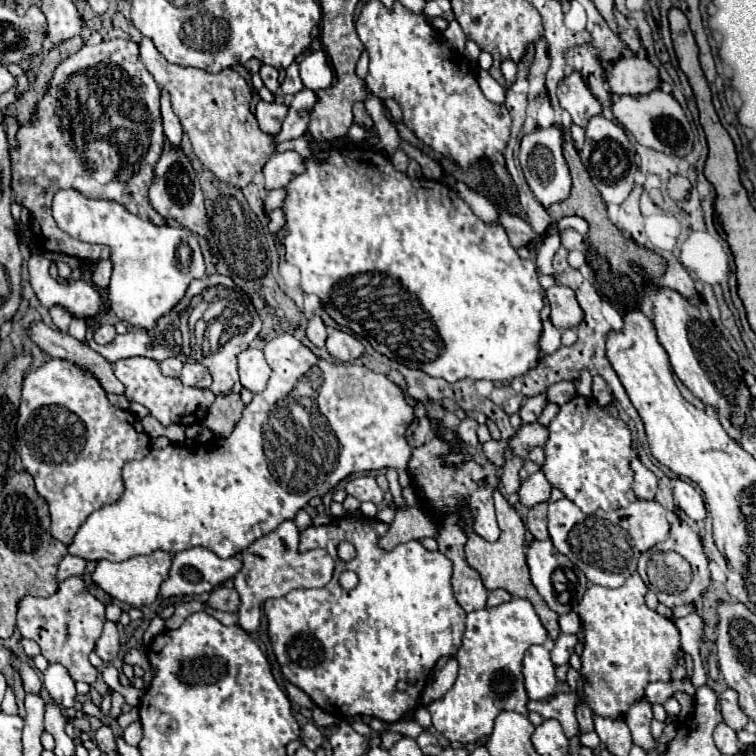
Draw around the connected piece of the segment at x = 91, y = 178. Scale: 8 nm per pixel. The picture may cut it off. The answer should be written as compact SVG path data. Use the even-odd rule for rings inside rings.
M106 40L100 44L84 44L76 54L68 56L54 70L48 90L36 104L36 112L26 126L16 132L18 146L10 148L12 162L12 192L14 200L30 210L32 214L32 236L44 252L58 252L74 256L82 262L100 262L110 256L110 250L102 244L88 244L72 238L70 234L58 230L50 206L52 196L62 188L72 188L82 192L86 198L116 200L126 206L128 212L150 220L156 226L166 224L166 220L150 206L148 186L154 178L154 166L164 150L164 130L160 116L160 88L152 74L146 70L138 56L138 44L132 40Z

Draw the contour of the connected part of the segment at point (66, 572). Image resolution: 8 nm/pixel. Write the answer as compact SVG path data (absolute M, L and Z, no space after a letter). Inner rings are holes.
M66 556L62 562L60 562L60 566L58 566L58 574L56 574L56 578L58 578L58 582L62 582L62 580L66 580L68 576L80 576L84 570L86 570L86 560L82 560L80 556Z

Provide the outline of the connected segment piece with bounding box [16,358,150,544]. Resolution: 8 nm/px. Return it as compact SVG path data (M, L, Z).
M54 358L46 360L40 368L24 376L16 434L24 470L32 474L38 494L44 496L50 506L50 534L64 544L72 544L78 528L94 510L120 498L124 490L122 466L130 458L144 458L150 452L150 438L130 410L112 406L104 388L94 378L86 376L78 366L70 364L68 360Z

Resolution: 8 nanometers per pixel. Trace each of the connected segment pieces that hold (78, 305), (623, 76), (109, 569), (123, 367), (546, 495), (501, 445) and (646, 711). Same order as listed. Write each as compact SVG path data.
M34 254L28 260L28 272L30 272L30 284L40 300L42 306L50 308L60 304L70 312L70 316L76 318L94 318L102 306L102 292L98 286L86 280L70 280L68 284L60 284L48 274L50 262L42 254Z
M628 54L614 62L612 72L608 74L608 84L612 94L642 96L660 86L660 76L658 68L648 58Z
M156 550L148 556L136 556L136 558L130 558L126 562L110 562L110 560L100 560L94 574L92 574L92 580L104 590L108 592L112 598L116 600L122 600L130 606L146 606L146 604L152 604L158 596L158 590L160 590L160 584L162 580L166 580L168 572L170 572L170 564L172 564L172 554L168 552L162 552L162 550Z
M152 358L118 360L114 364L114 374L126 386L124 396L128 400L136 400L136 402L144 404L150 410L150 414L156 420L160 420L164 426L170 426L170 424L190 426L190 424L202 422L206 418L206 412L208 412L210 404L214 402L214 394L210 390L190 388L190 386L184 386L178 378L162 376L162 372L158 368L158 362L152 360Z
M536 472L532 474L526 482L522 482L518 494L520 494L520 502L528 508L540 504L540 502L548 502L550 500L550 490L552 490L552 484L546 480L544 472Z
M496 440L484 442L484 454L486 454L486 458L492 464L496 464L498 468L502 468L502 464L504 464L504 450L506 450L506 442L504 440L502 442L496 442Z
M646 700L632 704L630 712L626 714L626 724L632 732L632 742L648 752L652 752L652 748L656 746L656 740L650 734L650 722L652 722L652 704Z

